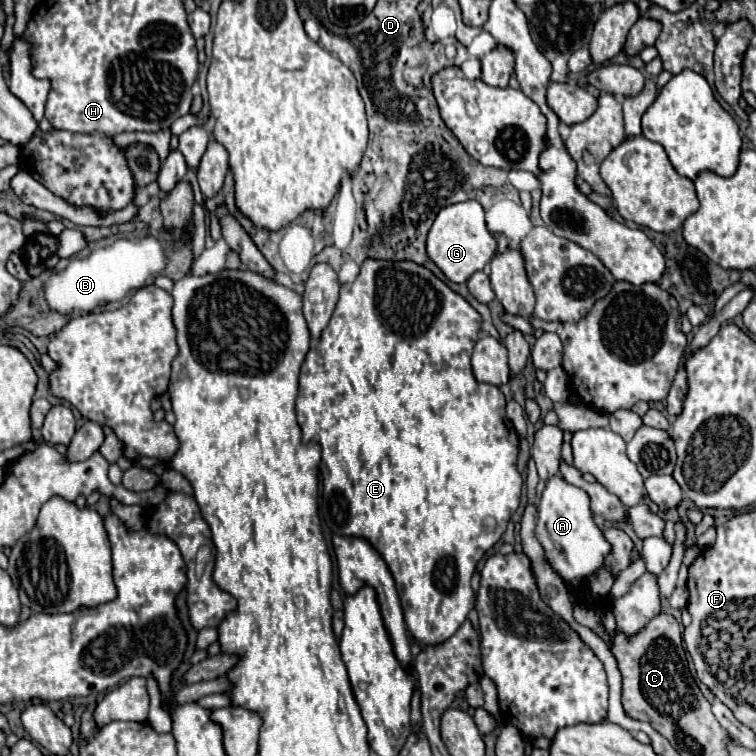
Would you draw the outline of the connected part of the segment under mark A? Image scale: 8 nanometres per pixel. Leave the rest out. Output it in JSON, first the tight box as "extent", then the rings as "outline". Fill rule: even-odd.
{"extent":[536,476,612,594],"outline":[[[552,476],[546,480],[546,488],[538,504],[536,538],[540,540],[544,556],[554,568],[554,572],[566,584],[570,584],[576,594],[586,588],[582,586],[582,582],[586,582],[588,576],[604,568],[604,560],[612,550],[610,542],[604,538],[602,530],[592,520],[588,494],[582,488],[568,484],[562,476]]]}

